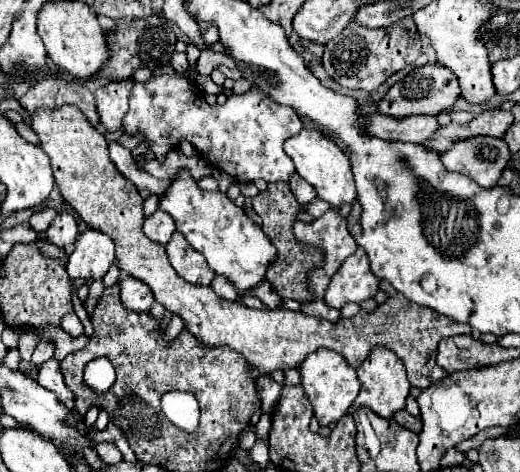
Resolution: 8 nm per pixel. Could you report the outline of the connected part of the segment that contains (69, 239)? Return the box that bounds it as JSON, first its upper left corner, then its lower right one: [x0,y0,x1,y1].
[54,212,78,248]

